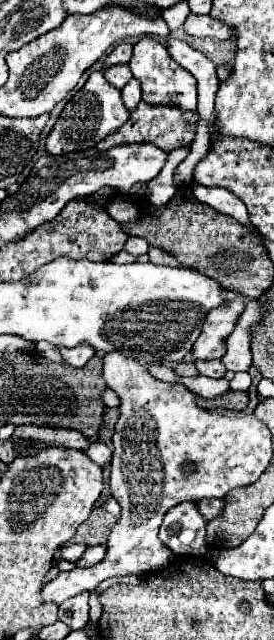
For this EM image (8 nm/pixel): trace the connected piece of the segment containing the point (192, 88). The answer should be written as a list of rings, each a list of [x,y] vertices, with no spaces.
[[[143,36],[135,48],[133,48],[133,58],[129,62],[133,78],[141,82],[143,90],[143,100],[149,104],[175,104],[181,106],[183,110],[195,110],[197,108],[197,80],[193,74],[189,74],[183,66],[179,66],[167,52],[167,48],[149,36]]]

